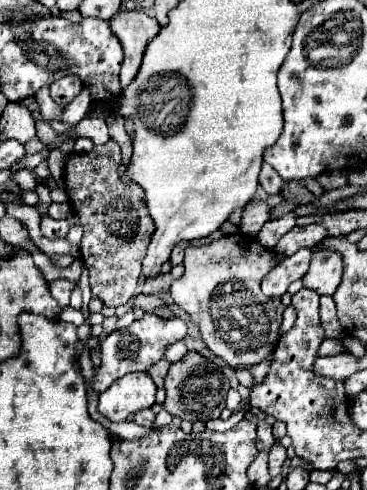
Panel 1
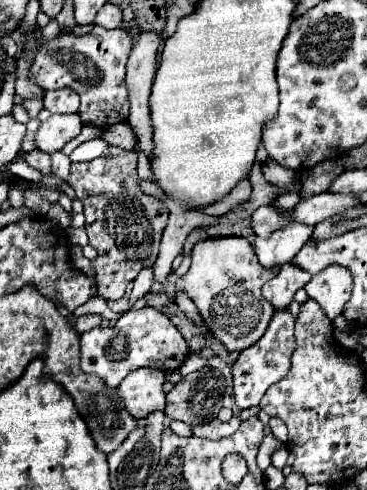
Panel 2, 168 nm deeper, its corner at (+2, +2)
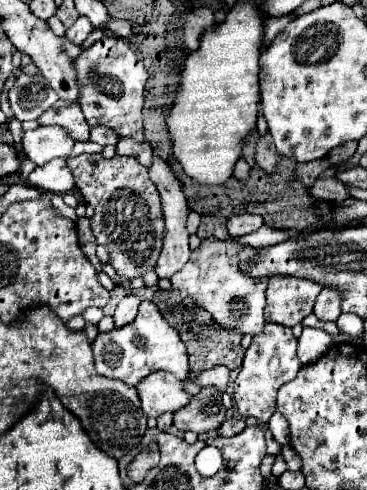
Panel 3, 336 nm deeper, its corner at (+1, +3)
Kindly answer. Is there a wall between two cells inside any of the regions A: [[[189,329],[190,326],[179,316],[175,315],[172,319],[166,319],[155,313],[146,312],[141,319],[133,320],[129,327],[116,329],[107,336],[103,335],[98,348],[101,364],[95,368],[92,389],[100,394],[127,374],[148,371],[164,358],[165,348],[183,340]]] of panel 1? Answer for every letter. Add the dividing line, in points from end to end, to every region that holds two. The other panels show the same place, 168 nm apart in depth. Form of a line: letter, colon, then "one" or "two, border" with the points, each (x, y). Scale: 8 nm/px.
A: one

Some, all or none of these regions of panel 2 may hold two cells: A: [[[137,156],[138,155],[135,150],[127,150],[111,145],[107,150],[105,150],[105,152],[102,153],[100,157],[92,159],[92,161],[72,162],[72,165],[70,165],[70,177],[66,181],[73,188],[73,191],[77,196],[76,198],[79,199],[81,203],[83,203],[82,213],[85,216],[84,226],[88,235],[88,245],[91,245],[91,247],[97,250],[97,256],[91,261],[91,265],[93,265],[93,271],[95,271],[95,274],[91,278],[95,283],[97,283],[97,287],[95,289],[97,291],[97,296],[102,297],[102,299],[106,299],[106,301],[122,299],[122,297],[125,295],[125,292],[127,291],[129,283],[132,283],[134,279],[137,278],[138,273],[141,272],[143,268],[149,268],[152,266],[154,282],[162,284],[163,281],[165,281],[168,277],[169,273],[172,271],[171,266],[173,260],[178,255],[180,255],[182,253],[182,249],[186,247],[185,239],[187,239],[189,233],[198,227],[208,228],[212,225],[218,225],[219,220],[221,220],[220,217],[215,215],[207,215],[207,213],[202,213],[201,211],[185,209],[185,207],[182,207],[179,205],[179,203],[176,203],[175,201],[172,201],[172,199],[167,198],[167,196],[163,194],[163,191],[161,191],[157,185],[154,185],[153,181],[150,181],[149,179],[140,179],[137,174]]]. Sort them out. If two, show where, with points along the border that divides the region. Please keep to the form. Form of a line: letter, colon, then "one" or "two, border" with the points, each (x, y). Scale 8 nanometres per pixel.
A: two, border (140, 179), (138, 185), (141, 189), (162, 200), (169, 211), (152, 265)

